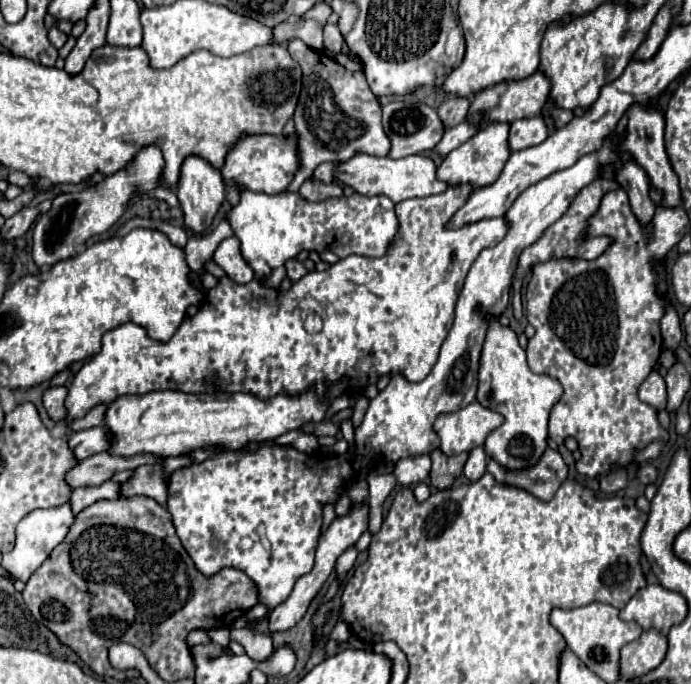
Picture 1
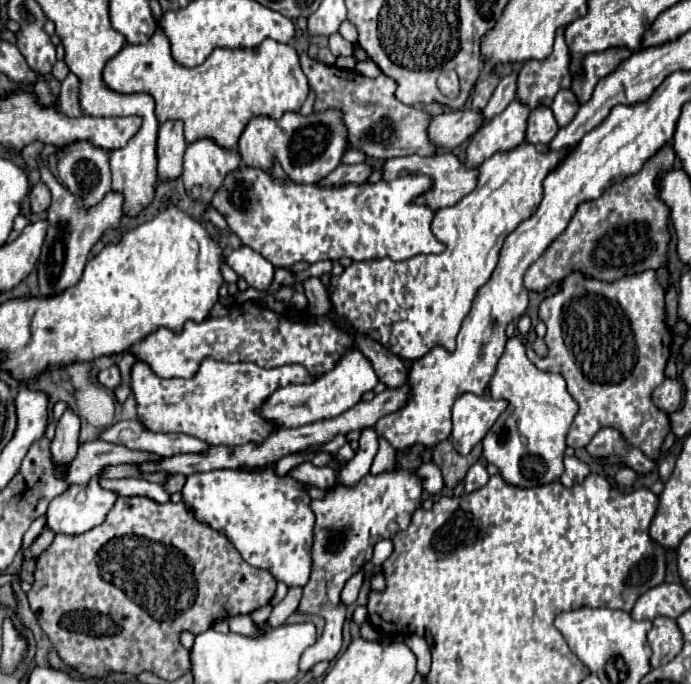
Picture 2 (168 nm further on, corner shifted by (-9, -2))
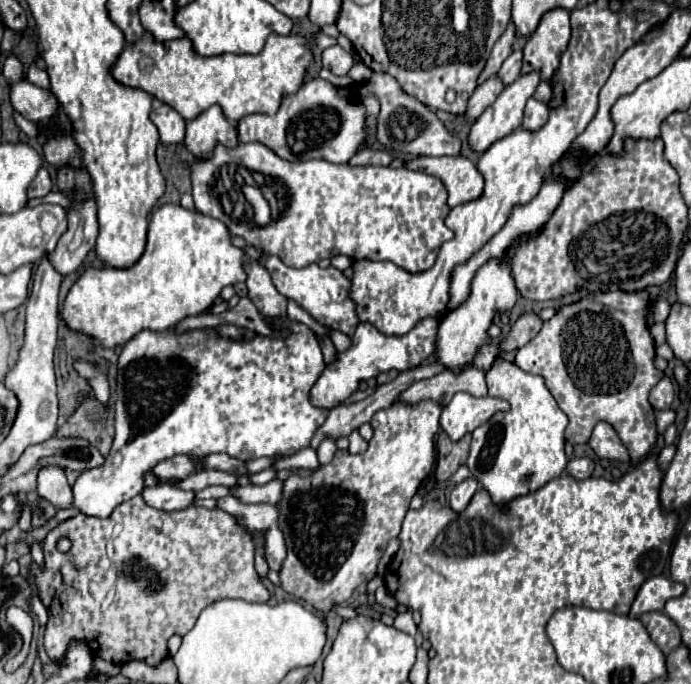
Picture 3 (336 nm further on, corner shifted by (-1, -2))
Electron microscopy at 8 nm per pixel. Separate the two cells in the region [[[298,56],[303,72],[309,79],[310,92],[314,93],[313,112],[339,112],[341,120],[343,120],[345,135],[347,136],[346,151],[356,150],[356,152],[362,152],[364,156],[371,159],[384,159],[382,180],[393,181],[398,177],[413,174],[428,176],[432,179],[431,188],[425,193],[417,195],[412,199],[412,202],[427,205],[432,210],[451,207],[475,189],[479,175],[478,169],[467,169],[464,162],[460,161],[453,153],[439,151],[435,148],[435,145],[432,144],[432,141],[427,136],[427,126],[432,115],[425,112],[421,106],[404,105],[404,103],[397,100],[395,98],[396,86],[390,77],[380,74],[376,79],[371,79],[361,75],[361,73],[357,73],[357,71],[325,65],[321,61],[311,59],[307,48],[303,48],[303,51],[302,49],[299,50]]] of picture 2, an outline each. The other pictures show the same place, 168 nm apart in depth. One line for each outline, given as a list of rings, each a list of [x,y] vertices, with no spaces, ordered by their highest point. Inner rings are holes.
[[[303,48],[303,51],[299,50],[298,56],[303,72],[309,79],[310,92],[314,93],[313,112],[336,111],[340,113],[347,136],[346,151],[356,150],[356,152],[362,152],[364,156],[371,159],[384,160],[409,155],[433,156],[439,152],[427,136],[427,126],[432,115],[425,112],[421,106],[404,105],[397,100],[395,98],[396,86],[390,77],[380,74],[376,79],[371,79],[357,73],[357,71],[325,65],[321,61],[311,59],[307,48]]]
[[[439,151],[433,156],[409,155],[407,157],[394,157],[385,160],[382,180],[393,181],[406,175],[424,175],[432,179],[431,188],[425,193],[420,193],[412,202],[427,205],[432,210],[451,207],[471,193],[477,186],[478,169],[467,169],[464,162],[449,151]]]

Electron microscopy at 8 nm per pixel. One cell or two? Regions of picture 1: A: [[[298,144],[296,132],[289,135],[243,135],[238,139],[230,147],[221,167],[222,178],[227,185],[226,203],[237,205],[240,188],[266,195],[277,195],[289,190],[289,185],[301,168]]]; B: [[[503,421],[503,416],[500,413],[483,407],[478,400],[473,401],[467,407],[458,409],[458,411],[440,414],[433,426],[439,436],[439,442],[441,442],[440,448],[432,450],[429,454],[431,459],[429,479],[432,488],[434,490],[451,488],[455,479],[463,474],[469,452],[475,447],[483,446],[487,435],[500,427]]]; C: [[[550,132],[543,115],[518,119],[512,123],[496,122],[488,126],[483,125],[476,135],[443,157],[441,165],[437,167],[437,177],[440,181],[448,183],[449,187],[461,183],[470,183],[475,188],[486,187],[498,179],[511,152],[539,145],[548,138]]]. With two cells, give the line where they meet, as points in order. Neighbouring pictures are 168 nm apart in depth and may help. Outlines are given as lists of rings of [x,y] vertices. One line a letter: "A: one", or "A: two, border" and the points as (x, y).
A: one
B: two, border (439, 448), (447, 455), (457, 454), (462, 451), (468, 452)
C: two, border (509, 123), (507, 140), (511, 151)

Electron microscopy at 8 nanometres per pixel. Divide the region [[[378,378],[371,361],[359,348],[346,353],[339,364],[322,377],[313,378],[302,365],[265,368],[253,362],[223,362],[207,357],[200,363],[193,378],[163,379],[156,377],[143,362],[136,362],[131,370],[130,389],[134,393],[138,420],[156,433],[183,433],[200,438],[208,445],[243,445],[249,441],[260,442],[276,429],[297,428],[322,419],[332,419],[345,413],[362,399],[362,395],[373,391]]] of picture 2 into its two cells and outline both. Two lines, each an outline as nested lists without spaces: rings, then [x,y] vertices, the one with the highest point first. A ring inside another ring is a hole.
[[[356,348],[346,353],[331,372],[314,378],[312,383],[291,383],[278,387],[260,405],[258,414],[277,429],[301,427],[345,413],[362,399],[364,393],[373,391],[377,384],[378,378],[372,369],[371,361]]]
[[[207,357],[200,363],[199,371],[193,378],[163,379],[156,377],[151,368],[143,362],[136,362],[131,370],[130,389],[134,393],[138,420],[143,426],[156,433],[183,433],[200,438],[208,445],[243,445],[249,441],[260,442],[277,429],[258,414],[263,401],[278,387],[291,383],[312,383],[314,378],[302,365],[265,368],[253,362],[223,362]]]

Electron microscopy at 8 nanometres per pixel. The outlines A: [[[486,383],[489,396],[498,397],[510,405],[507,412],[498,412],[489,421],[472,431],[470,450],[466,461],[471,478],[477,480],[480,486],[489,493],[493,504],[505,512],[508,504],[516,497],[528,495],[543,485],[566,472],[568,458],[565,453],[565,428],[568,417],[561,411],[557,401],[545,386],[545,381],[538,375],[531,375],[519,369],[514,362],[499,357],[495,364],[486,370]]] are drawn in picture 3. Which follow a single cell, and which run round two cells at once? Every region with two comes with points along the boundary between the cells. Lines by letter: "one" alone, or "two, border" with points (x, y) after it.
A: one

